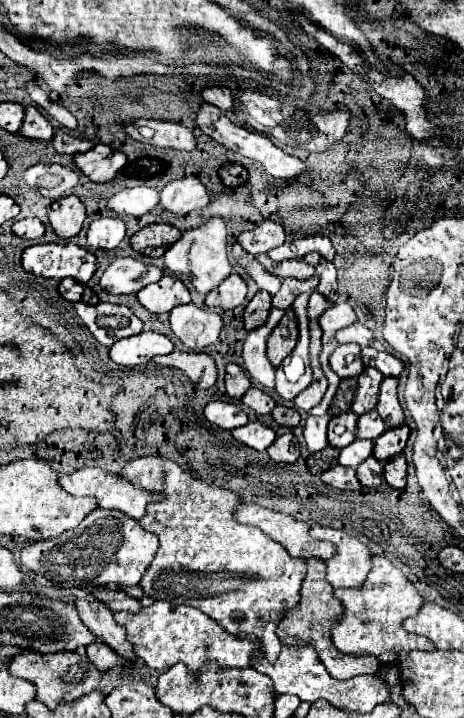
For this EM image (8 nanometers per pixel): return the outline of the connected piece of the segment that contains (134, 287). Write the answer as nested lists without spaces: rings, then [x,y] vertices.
[[[133,257],[115,259],[99,279],[99,285],[111,295],[131,295],[139,293],[149,283],[155,283],[163,277],[163,269],[157,265],[145,265]]]

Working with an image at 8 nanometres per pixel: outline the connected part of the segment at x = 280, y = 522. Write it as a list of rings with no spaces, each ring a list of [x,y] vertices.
[[[239,505],[235,513],[235,521],[249,523],[253,527],[259,527],[267,537],[281,543],[291,557],[299,559],[331,559],[333,553],[337,553],[333,543],[317,541],[309,535],[309,525],[303,521],[293,519],[291,515],[277,513],[259,505]]]

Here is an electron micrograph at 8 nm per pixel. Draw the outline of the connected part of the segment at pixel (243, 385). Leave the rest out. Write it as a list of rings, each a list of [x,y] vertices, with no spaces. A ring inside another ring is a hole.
[[[229,363],[227,373],[225,373],[225,385],[227,385],[227,395],[231,399],[241,399],[245,391],[251,387],[251,381],[239,365]]]

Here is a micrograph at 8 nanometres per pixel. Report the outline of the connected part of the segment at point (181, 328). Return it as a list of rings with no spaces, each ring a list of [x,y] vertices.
[[[193,303],[177,305],[171,311],[171,329],[183,345],[203,351],[219,339],[223,327],[221,315],[213,309],[199,309]]]

